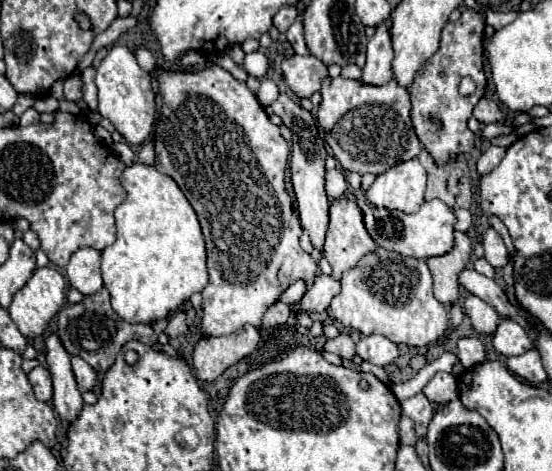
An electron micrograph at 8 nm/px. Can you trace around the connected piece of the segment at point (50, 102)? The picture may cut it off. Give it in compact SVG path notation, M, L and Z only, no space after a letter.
M51 95L39 97L37 103L35 103L35 109L37 109L39 113L55 113L55 111L59 109L59 101L57 101L55 97L51 97Z

